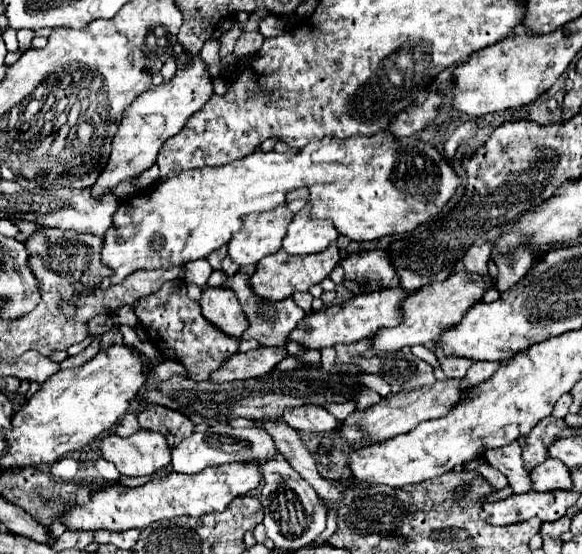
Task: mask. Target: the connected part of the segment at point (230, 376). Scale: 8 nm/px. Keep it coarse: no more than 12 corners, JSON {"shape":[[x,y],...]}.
{"shape":[[283,346],[237,352],[211,382],[265,376],[287,356]]}

